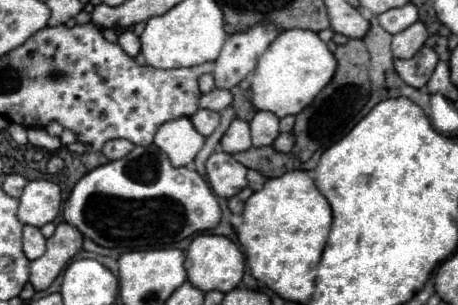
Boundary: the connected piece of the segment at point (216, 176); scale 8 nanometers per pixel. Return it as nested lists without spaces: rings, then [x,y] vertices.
[[[214,152],[206,160],[206,179],[214,194],[232,198],[246,188],[246,168],[226,152]]]

